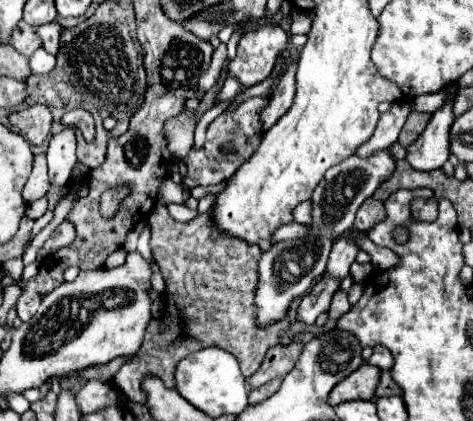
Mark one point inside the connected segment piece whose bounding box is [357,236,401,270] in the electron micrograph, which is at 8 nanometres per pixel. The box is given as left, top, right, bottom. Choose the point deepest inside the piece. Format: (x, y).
(383, 258)

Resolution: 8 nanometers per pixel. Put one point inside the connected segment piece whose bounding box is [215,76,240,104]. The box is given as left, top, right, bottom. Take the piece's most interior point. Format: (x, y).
(231, 86)

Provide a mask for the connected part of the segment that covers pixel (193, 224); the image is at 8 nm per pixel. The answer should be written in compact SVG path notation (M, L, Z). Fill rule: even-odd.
M157 204L147 220L151 224L151 252L165 278L165 314L149 322L139 352L113 376L117 390L121 390L129 402L145 404L145 390L141 388L145 376L157 376L167 388L175 388L173 372L177 364L187 354L205 346L227 350L237 358L243 376L253 376L259 370L265 352L277 344L279 334L291 324L287 318L267 330L257 330L255 326L253 298L261 248L221 232L213 224L211 210L181 224L169 216L163 204Z

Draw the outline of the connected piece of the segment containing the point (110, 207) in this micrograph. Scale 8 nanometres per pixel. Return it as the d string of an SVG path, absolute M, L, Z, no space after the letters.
M129 185L117 186L116 188L105 190L105 192L101 194L101 214L103 214L105 218L115 216L119 204L121 204L122 200L130 193L130 190Z

